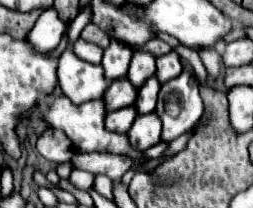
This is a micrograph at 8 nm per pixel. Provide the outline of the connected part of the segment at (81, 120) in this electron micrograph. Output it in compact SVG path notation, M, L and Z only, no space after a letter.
M54 94L48 102L48 108L46 108L46 114L44 114L44 122L54 128L54 130L62 130L70 142L72 142L72 148L74 152L78 154L88 154L88 152L112 152L112 154L124 154L124 156L130 156L132 158L132 168L134 172L144 172L152 186L156 188L170 188L174 184L172 178L164 178L164 176L158 176L154 170L144 170L144 164L146 164L146 156L144 152L136 150L130 146L130 140L128 140L128 134L126 132L110 132L106 130L104 126L104 120L106 120L106 104L102 98L96 98L96 100L90 100L90 102L84 102L84 104L72 104L64 94Z

